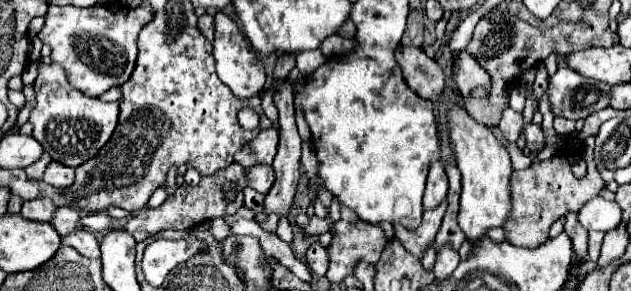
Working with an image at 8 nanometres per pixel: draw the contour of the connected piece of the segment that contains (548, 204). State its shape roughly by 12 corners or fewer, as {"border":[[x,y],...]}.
{"border":[[593,149],[575,178],[559,156],[513,172],[507,240],[535,248],[607,184]]}

